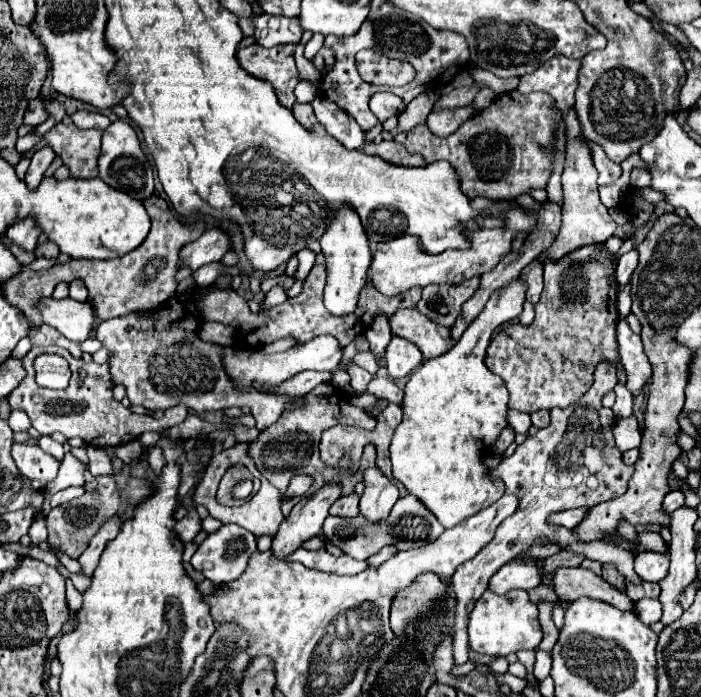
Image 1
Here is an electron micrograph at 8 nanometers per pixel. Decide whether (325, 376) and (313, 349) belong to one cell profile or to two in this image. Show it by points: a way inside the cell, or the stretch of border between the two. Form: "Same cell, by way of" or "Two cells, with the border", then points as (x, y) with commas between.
Two cells, with the border (276, 386), (306, 370), (330, 371), (333, 373)

